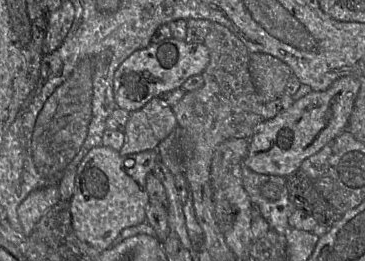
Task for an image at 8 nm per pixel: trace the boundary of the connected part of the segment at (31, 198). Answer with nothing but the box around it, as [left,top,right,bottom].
[18,186,59,236]

